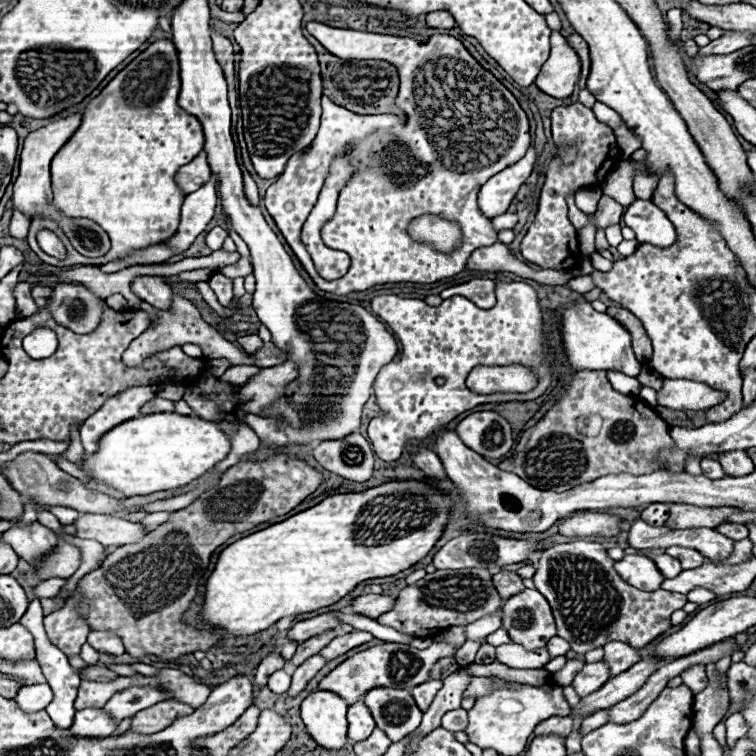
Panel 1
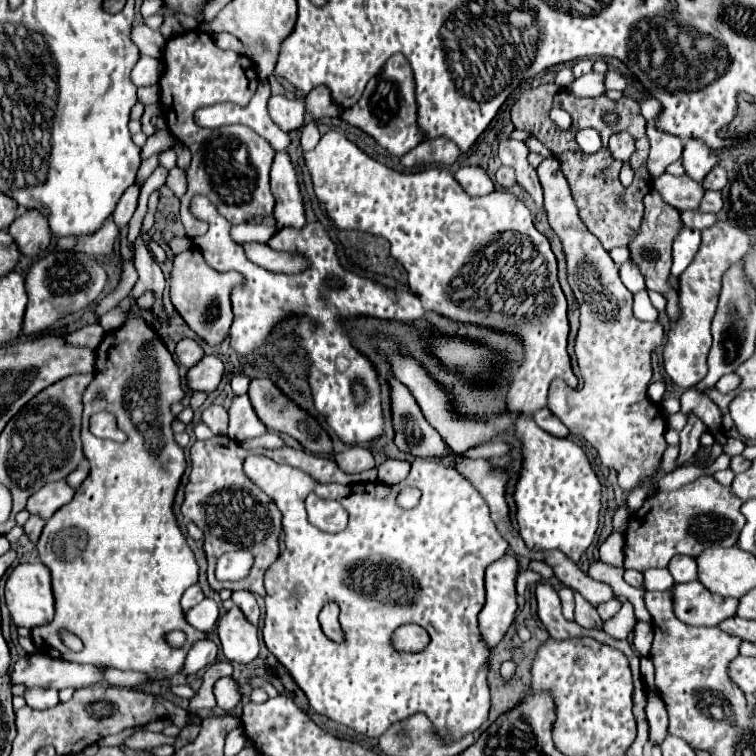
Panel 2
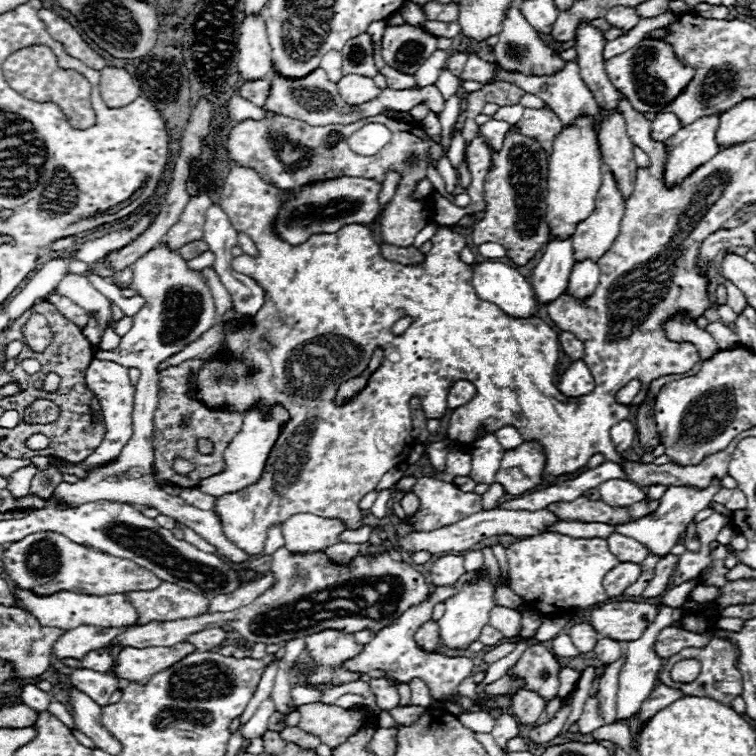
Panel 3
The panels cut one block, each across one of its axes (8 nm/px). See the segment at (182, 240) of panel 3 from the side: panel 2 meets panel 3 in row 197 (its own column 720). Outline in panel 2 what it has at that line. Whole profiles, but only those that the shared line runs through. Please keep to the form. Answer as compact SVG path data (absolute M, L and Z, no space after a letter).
M714 190L706 192L698 206L698 210L702 210L702 212L718 212L720 208L722 208L722 196L720 196L720 192L714 192Z

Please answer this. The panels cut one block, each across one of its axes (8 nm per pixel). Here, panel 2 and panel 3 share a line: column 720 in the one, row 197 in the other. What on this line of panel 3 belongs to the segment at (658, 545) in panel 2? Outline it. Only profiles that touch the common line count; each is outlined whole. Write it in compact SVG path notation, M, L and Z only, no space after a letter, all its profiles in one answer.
M508 134L500 152L492 152L494 170L486 174L484 200L486 210L480 222L472 228L472 242L498 242L506 248L506 256L524 266L534 258L534 254L548 242L546 224L546 178L548 178L548 158L546 152L530 138L522 134Z

